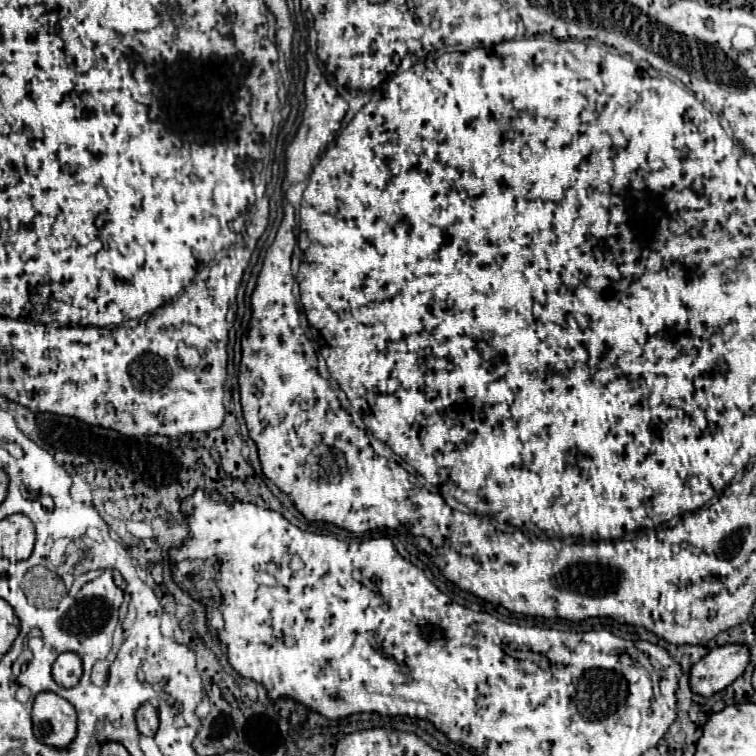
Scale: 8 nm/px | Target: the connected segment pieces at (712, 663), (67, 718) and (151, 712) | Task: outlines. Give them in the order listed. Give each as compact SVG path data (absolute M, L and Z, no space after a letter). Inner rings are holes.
M725 644L711 650L693 664L689 686L699 696L713 696L737 680L749 664L749 650L739 644Z
M41 692L33 704L33 732L41 744L67 748L77 732L77 712L61 696Z
M149 702L141 704L137 714L135 714L135 720L137 720L139 734L143 734L143 736L155 736L157 728L159 728L159 716L157 716L157 708L155 706L151 706Z

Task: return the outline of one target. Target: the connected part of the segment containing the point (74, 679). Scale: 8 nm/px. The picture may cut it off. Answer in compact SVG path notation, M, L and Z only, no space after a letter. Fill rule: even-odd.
M73 652L59 654L59 658L55 660L55 664L51 668L53 680L63 688L73 688L81 680L81 672L83 672L81 658Z

